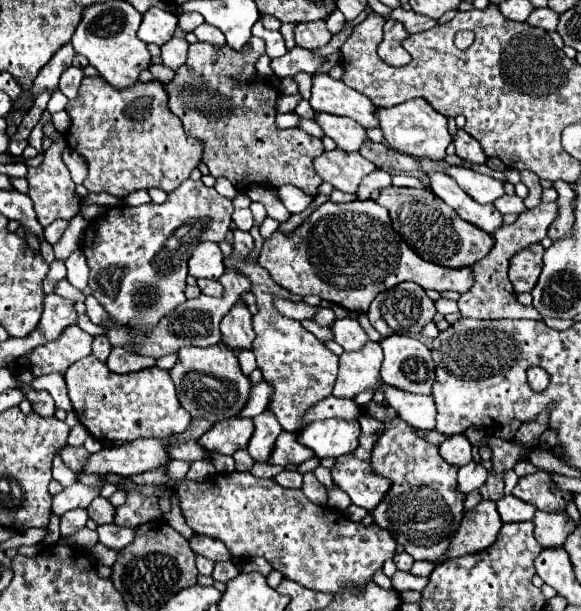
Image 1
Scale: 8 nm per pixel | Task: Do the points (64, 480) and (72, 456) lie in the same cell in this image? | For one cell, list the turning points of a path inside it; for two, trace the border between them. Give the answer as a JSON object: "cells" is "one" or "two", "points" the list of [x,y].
{"cells":"two","points":[[59,452],[61,460],[75,474],[79,475]]}

